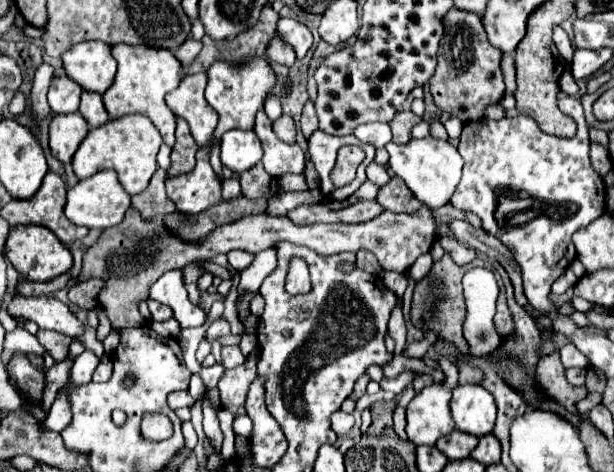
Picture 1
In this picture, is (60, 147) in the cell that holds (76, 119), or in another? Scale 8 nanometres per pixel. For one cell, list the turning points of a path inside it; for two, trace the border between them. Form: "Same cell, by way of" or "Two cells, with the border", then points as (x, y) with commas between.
Same cell, by way of (68, 133)

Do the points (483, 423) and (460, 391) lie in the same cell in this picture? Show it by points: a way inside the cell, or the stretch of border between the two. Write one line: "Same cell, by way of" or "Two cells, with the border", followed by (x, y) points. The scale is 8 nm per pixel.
Same cell, by way of (476, 399)

